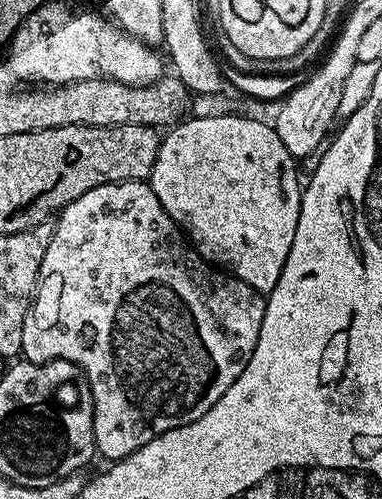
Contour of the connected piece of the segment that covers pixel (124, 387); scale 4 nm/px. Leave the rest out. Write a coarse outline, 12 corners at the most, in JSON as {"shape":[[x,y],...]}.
{"shape":[[145,180],[56,215],[21,354],[108,460],[239,380],[266,295]]}

